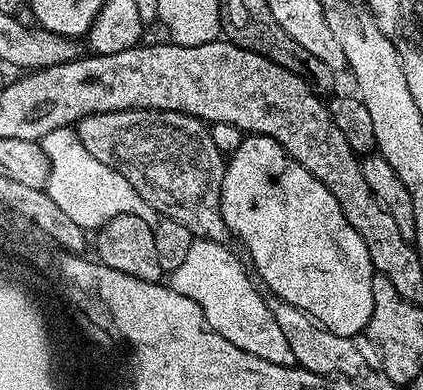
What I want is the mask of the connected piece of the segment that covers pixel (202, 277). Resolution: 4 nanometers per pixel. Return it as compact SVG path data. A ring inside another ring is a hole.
M209 238L192 241L186 260L171 271L172 289L194 300L194 304L202 308L209 328L230 340L230 344L279 366L296 366L294 352L290 352L290 343L286 336L282 336L282 328L278 328L278 320L274 320L265 295L260 295L252 287L245 263L240 263L226 247L224 242L212 242Z

